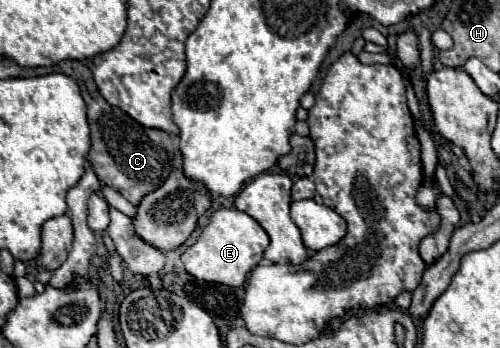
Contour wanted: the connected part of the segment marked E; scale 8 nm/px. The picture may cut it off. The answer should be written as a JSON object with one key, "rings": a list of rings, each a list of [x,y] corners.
{"rings":[[[217,209],[211,215],[197,243],[187,251],[183,251],[181,261],[185,271],[195,279],[209,283],[223,283],[229,287],[241,287],[247,279],[247,273],[261,263],[267,245],[269,235],[251,215],[239,209]]]}

